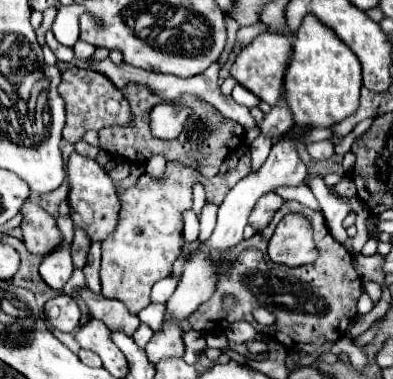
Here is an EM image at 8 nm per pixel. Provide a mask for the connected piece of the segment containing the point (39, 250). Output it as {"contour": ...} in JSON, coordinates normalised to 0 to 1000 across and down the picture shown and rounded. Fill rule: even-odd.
{"contour":[[[69,528],[53,559],[64,565],[64,580],[53,591],[53,617],[79,670],[120,675],[160,639],[160,623],[155,623],[155,607],[145,602],[140,575],[120,565],[94,533]]]}

